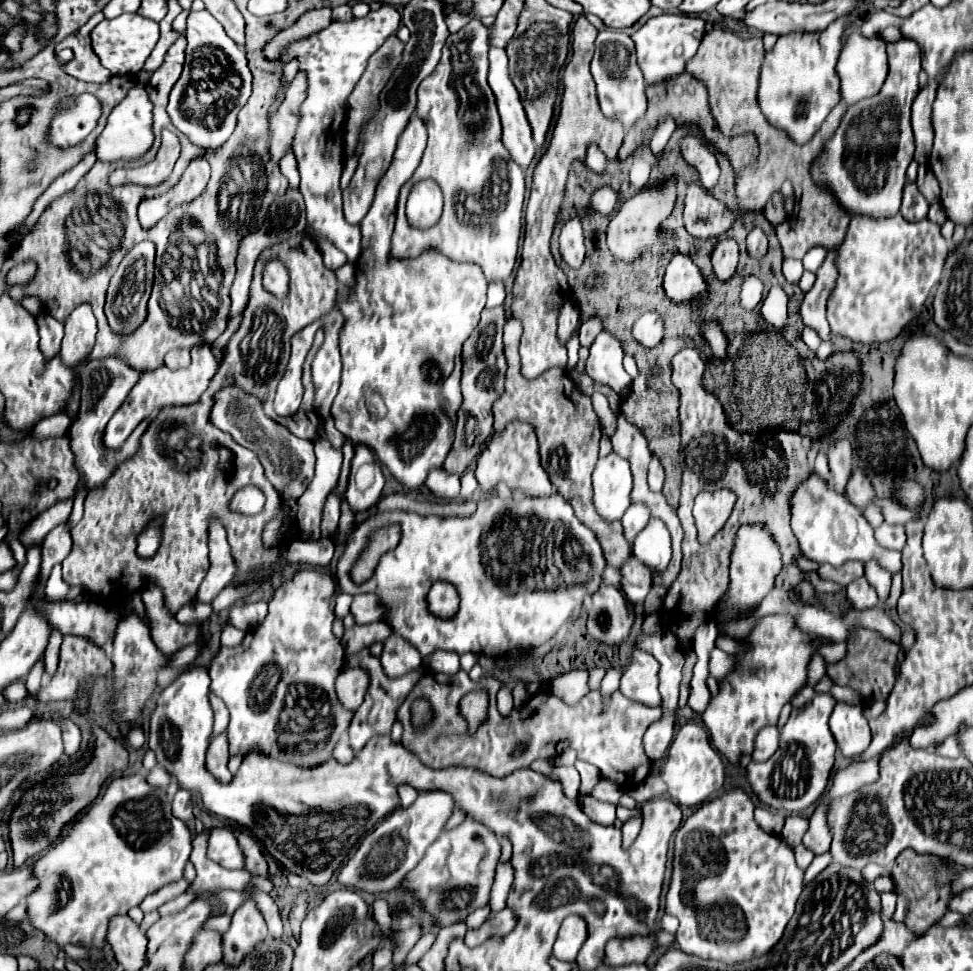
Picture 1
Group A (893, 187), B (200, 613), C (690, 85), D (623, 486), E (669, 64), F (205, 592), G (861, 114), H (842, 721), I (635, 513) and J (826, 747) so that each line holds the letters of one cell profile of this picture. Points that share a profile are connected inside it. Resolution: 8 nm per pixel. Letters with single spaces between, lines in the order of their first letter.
A G
B
C
D
E
F
H
I
J

